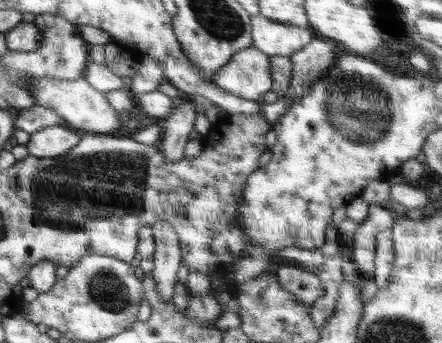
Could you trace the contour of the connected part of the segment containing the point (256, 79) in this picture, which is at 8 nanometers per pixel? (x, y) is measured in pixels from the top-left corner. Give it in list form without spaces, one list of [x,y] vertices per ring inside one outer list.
[[[247,47],[231,57],[217,72],[213,82],[223,91],[260,102],[265,93],[272,90],[269,61],[270,57],[257,50],[257,47]]]

